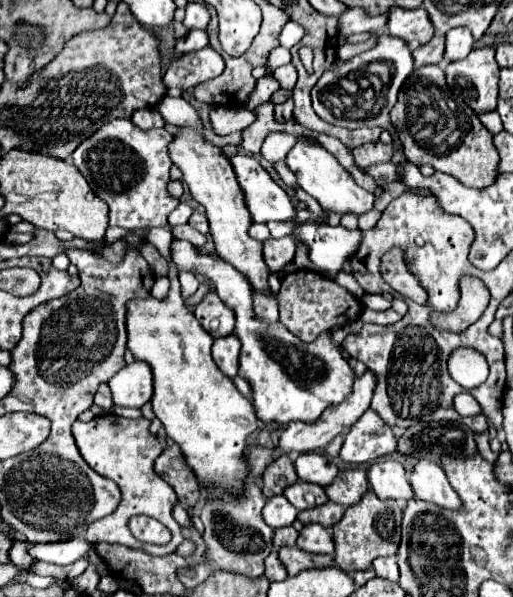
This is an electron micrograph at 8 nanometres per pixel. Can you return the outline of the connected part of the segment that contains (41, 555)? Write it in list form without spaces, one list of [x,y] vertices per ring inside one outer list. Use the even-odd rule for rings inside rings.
[[[75,537],[71,541],[63,541],[63,543],[55,543],[55,545],[33,545],[29,549],[29,555],[35,561],[49,561],[55,565],[71,565],[81,557],[87,559],[89,549],[91,549],[91,545],[83,537]]]

